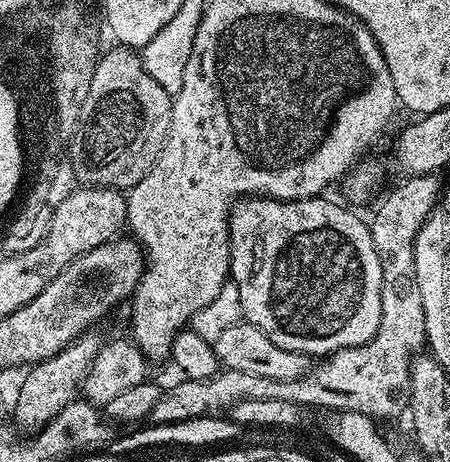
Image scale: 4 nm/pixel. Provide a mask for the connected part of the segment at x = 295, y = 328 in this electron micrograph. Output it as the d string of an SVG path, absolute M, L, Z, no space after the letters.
M327 196L307 197L305 201L276 201L273 197L245 197L233 204L228 215L228 246L230 247L230 281L238 287L238 295L244 312L243 320L249 325L258 327L278 347L286 347L286 351L298 351L308 354L312 359L324 359L329 355L364 345L378 331L378 323L382 319L382 263L378 259L378 251L374 247L372 230L369 222L364 221L356 213L347 209L347 204L339 205L336 201L327 201Z

